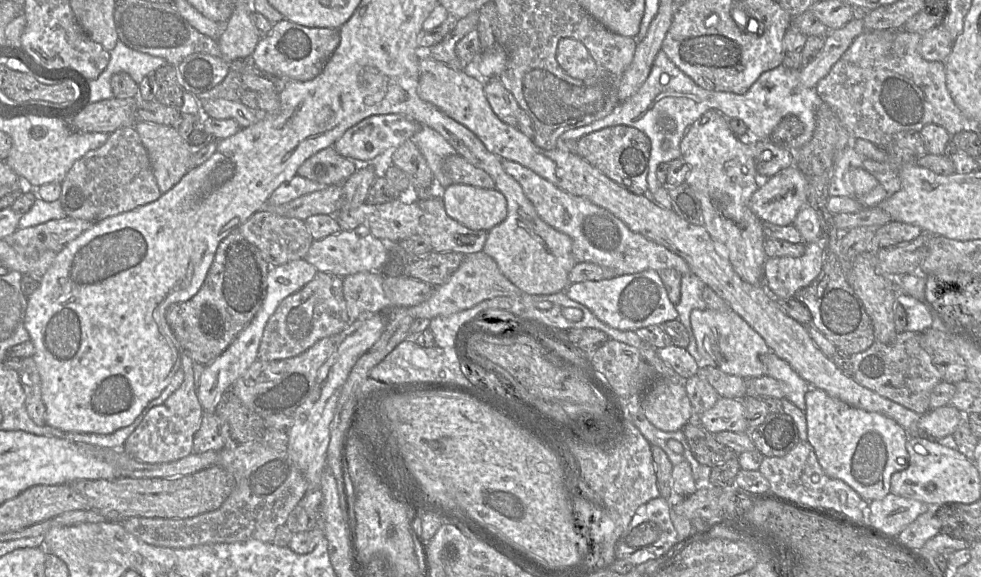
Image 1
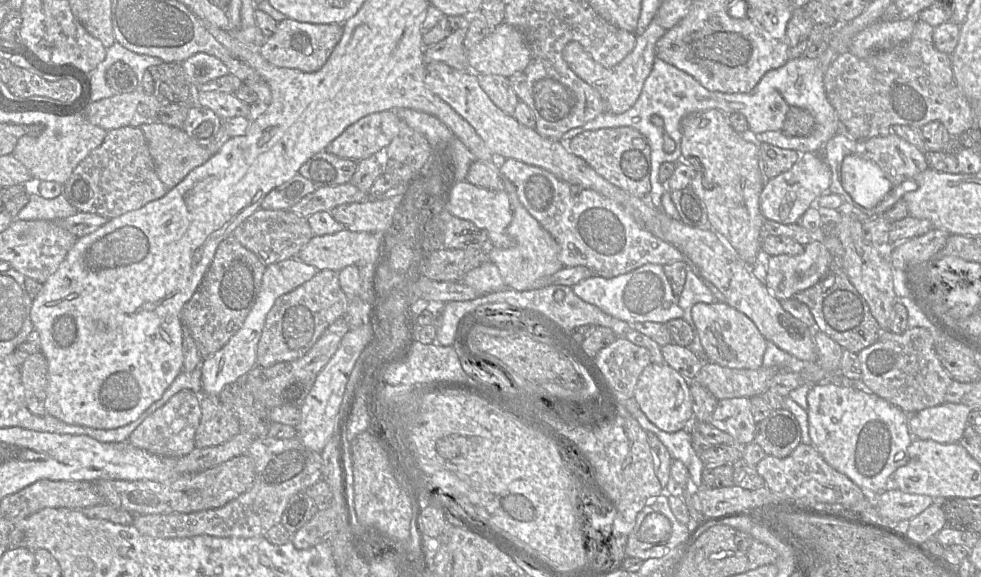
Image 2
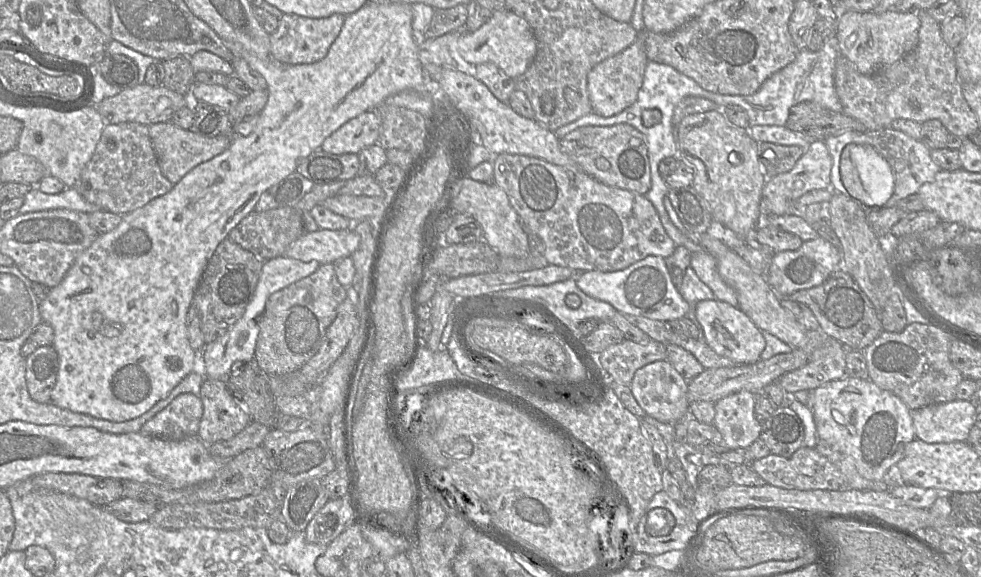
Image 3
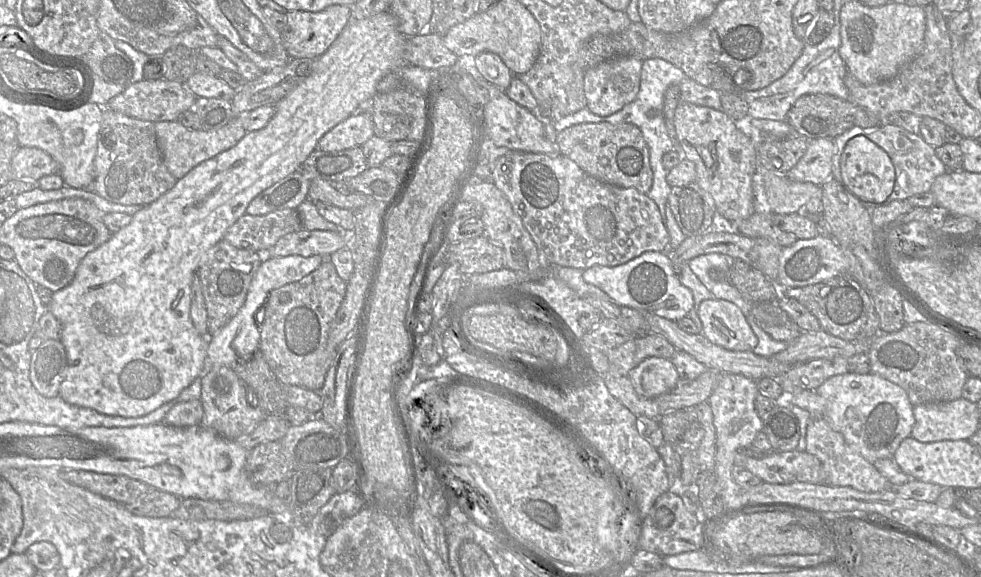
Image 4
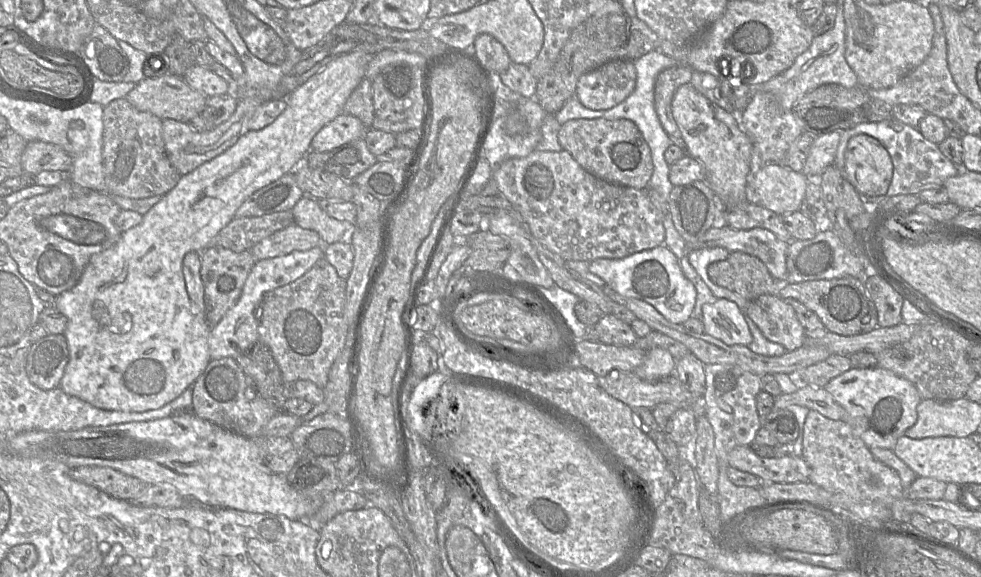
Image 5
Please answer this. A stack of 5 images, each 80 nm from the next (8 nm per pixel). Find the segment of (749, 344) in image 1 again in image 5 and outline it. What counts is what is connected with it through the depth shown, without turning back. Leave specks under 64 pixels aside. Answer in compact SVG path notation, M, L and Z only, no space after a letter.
M717 299L702 308L704 334L727 345L748 346L752 340L745 314L738 305L727 299Z

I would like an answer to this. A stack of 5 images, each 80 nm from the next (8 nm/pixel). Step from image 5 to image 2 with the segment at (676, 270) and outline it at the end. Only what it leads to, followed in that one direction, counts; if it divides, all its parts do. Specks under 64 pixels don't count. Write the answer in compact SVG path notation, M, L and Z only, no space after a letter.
M645 264L631 272L616 277L605 278L595 275L572 286L577 297L597 306L606 314L628 324L637 322L667 323L683 318L684 312L678 305L678 298L664 273L663 266Z

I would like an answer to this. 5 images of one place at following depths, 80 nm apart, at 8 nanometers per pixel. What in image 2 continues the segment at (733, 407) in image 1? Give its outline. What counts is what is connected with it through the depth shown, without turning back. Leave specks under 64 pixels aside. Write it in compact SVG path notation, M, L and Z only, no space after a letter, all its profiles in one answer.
M748 397L718 401L708 423L730 434L736 446L745 446L755 439L757 423L753 419Z

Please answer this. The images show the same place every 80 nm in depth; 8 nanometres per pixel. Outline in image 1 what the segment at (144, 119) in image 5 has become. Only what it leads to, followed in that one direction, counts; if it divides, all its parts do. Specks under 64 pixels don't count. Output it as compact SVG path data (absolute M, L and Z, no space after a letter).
M134 127L117 129L109 135L103 146L77 160L61 186L59 201L66 215L91 223L131 211L158 200L162 195L147 150Z

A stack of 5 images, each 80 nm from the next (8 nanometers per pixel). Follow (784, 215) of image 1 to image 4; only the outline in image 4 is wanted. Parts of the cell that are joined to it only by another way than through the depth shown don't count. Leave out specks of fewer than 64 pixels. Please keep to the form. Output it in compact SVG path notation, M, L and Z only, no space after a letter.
M833 138L811 139L805 154L792 169L786 172L785 176L790 181L811 182L821 186L833 177L833 152Z

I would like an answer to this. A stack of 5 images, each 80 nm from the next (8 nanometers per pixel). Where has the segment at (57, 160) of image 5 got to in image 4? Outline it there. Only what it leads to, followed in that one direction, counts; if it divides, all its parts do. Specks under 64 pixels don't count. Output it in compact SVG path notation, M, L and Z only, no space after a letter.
M20 147L11 160L14 179L39 180L59 173L59 164L44 150L35 147Z

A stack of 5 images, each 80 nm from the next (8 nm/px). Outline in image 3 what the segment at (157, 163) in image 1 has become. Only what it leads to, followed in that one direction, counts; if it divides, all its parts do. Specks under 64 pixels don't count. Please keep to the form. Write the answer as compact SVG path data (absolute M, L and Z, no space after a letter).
M171 122L151 124L148 129L161 171L172 184L178 183L195 166L224 152L233 140L233 137L221 134L214 137L203 136L190 129L182 129Z

